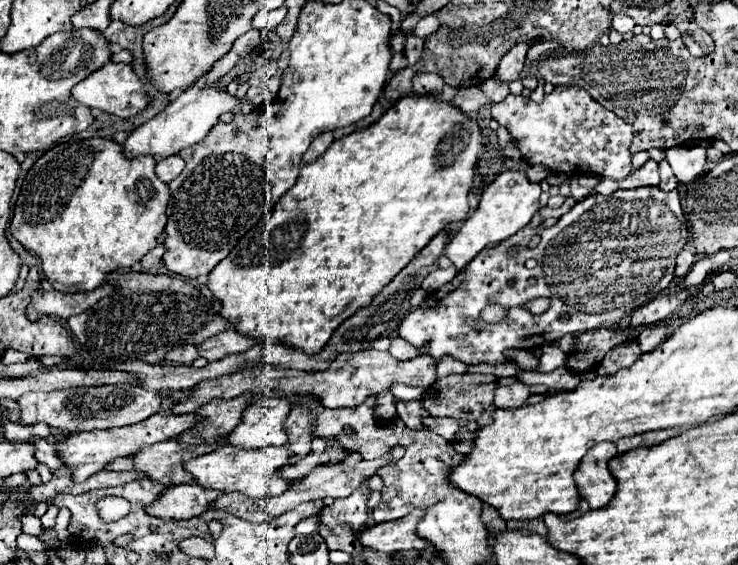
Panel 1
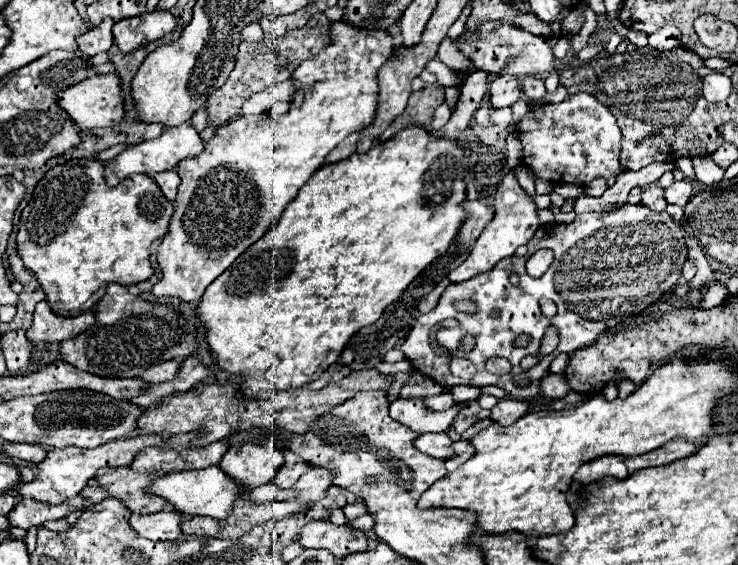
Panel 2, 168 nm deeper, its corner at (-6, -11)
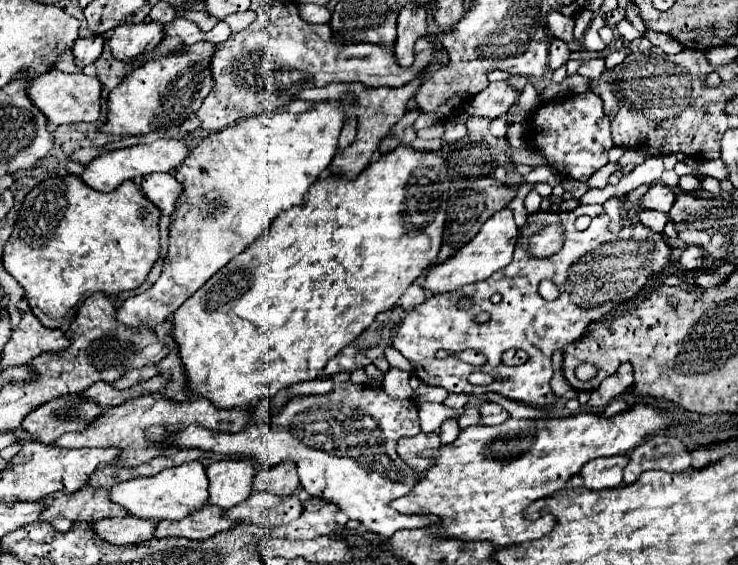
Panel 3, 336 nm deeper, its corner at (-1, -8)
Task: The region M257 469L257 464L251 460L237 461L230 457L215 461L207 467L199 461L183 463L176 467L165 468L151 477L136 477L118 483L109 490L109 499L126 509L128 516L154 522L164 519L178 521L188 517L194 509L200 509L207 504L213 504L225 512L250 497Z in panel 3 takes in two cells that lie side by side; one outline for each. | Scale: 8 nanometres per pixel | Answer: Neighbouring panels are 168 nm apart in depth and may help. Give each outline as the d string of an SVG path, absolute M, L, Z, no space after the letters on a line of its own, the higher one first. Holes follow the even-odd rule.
M225 457L208 465L206 467L207 479L209 480L207 504L213 504L213 506L217 506L219 509L222 509L222 512L225 512L231 507L246 501L252 493L253 478L257 469L257 464L251 460L243 459L237 461L230 457Z
M199 461L183 463L165 470L151 477L136 477L118 483L109 490L109 499L116 505L126 509L128 516L139 519L149 519L158 522L164 519L178 521L188 517L194 509L207 505L209 480L206 467Z

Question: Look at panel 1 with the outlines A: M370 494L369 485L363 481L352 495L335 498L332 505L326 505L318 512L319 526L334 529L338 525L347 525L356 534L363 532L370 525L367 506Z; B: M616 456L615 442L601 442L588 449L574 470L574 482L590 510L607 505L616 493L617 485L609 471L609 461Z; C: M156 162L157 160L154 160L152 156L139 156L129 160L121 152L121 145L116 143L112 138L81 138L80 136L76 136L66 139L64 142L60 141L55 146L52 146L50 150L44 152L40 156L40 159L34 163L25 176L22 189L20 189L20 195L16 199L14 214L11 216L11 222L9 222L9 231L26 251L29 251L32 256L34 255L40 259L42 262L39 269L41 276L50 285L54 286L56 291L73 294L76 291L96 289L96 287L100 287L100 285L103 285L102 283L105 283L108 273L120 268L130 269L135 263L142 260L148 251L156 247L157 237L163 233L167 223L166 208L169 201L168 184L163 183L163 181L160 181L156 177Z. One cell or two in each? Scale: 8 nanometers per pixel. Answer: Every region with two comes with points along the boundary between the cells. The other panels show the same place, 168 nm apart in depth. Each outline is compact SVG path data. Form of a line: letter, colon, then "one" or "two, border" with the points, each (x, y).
A: one
B: one
C: one

